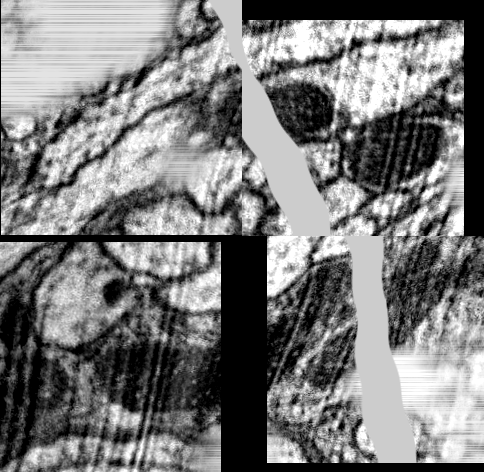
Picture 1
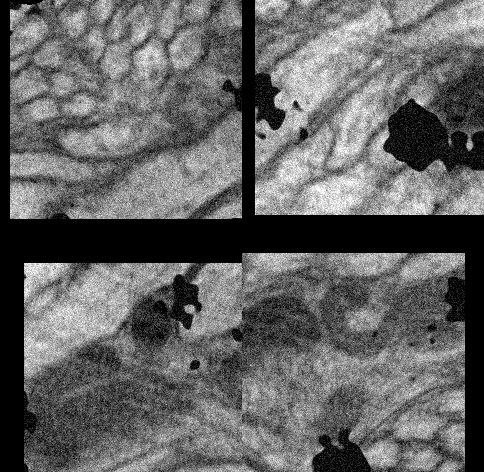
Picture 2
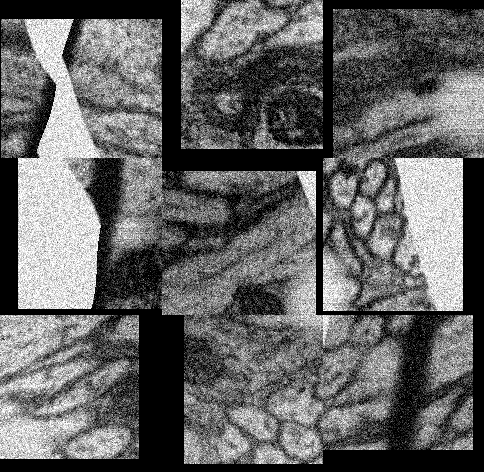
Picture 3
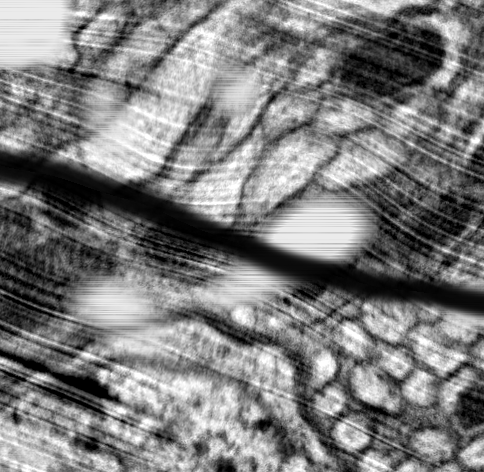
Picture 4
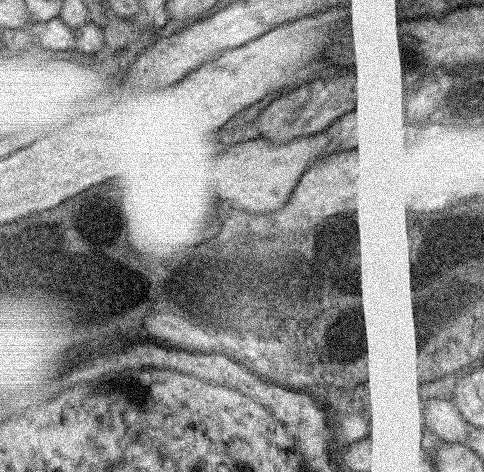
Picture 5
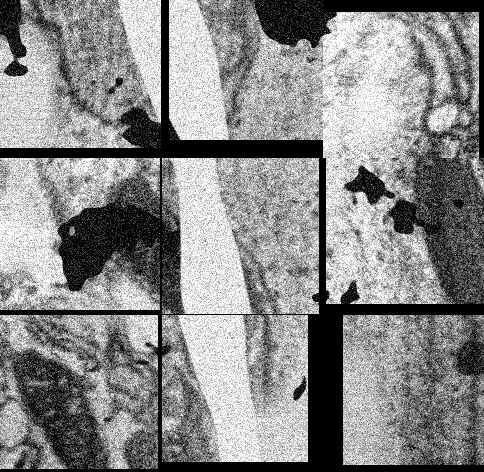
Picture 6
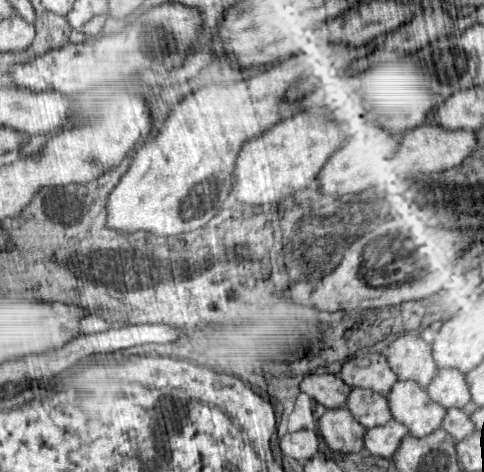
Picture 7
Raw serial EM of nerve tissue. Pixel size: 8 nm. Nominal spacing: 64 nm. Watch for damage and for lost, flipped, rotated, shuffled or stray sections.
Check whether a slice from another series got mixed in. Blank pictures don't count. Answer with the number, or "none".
6

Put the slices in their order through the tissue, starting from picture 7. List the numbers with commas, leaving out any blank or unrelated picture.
7, 3, 2, 4, 5, 1

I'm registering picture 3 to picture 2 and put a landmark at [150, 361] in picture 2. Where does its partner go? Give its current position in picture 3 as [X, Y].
[461, 30]

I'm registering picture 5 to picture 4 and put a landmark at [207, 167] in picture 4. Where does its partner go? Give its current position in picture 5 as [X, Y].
[273, 135]

